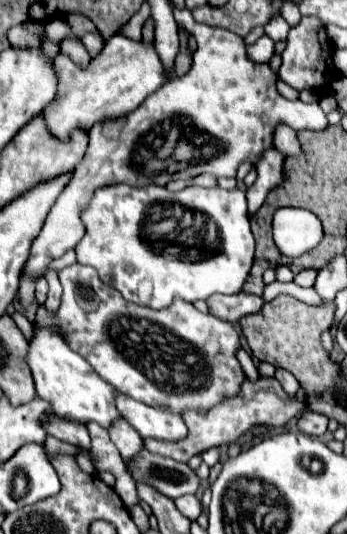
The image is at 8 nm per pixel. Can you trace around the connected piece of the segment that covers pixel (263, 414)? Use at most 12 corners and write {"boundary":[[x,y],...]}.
{"boundary":[[274,377],[244,379],[204,415],[184,411],[182,441],[144,447],[186,463],[250,427],[284,427],[308,409]]}

